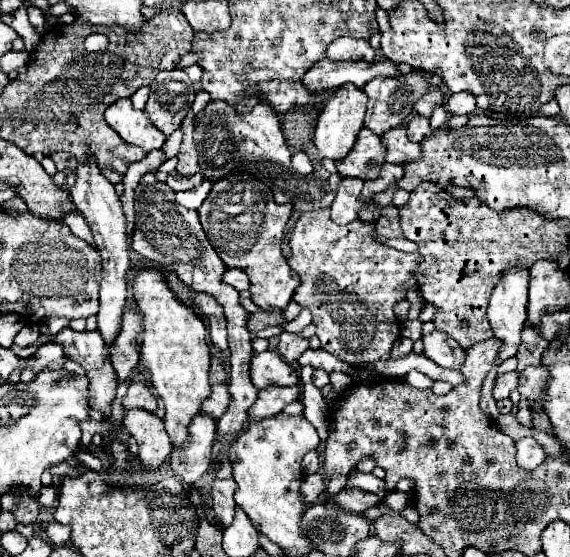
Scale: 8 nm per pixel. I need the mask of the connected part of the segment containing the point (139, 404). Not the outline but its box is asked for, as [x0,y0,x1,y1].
[122,378,156,412]

